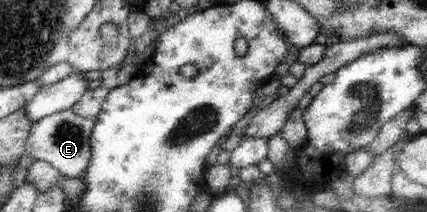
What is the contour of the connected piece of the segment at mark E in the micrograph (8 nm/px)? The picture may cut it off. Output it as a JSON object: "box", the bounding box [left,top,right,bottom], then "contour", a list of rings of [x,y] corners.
{"box":[26,109,95,178],"contour":[[[72,109],[60,111],[33,122],[27,141],[26,153],[34,160],[51,164],[68,178],[81,178],[91,157],[91,132],[95,121],[78,116]]]}

